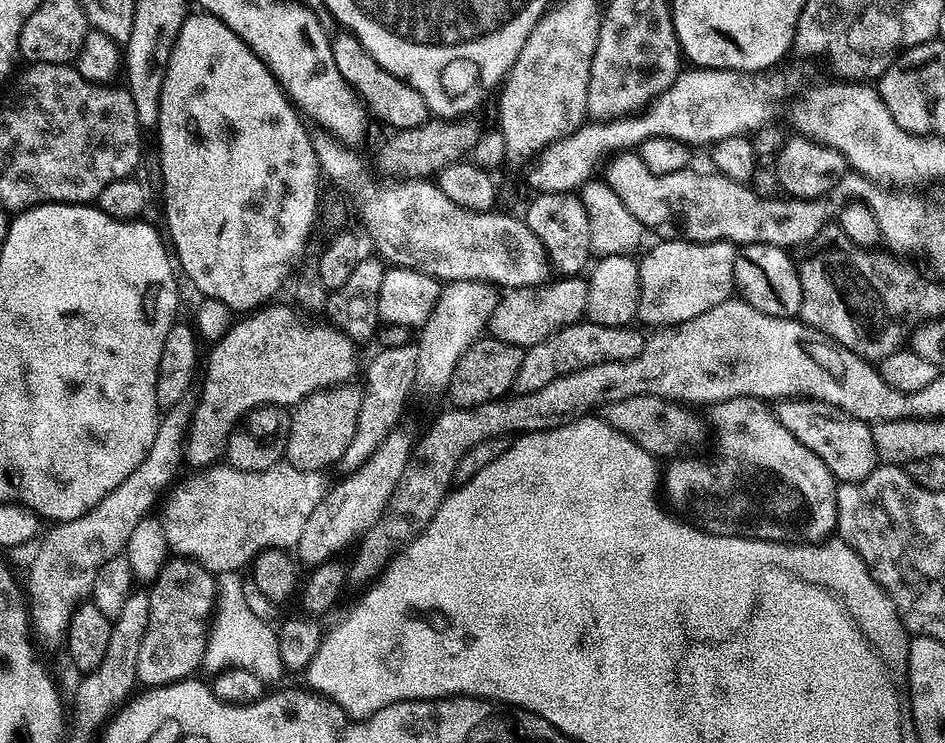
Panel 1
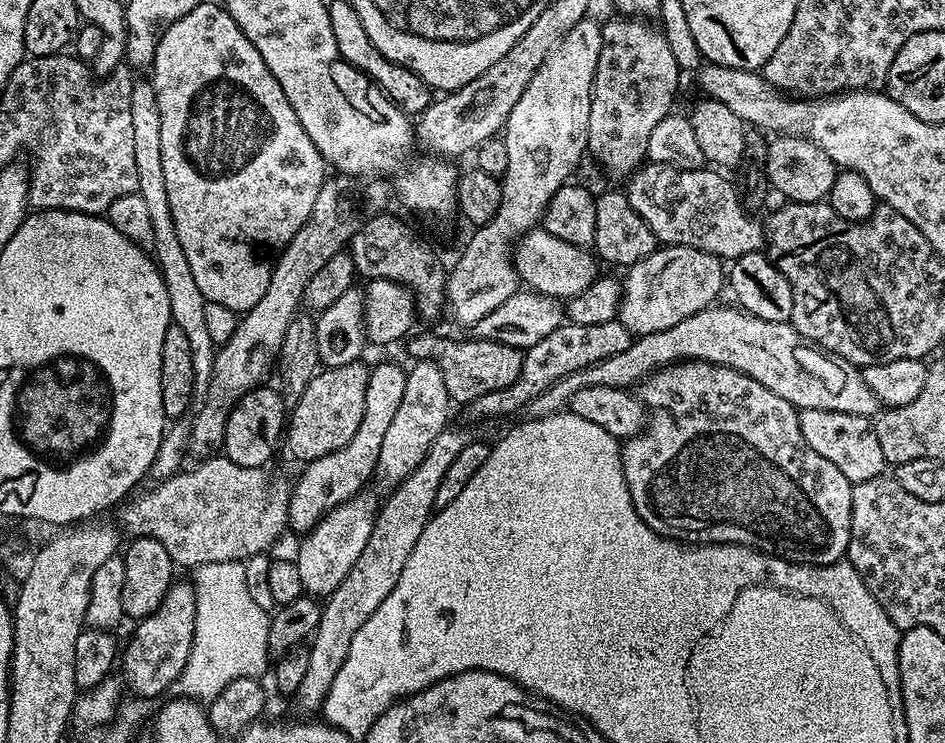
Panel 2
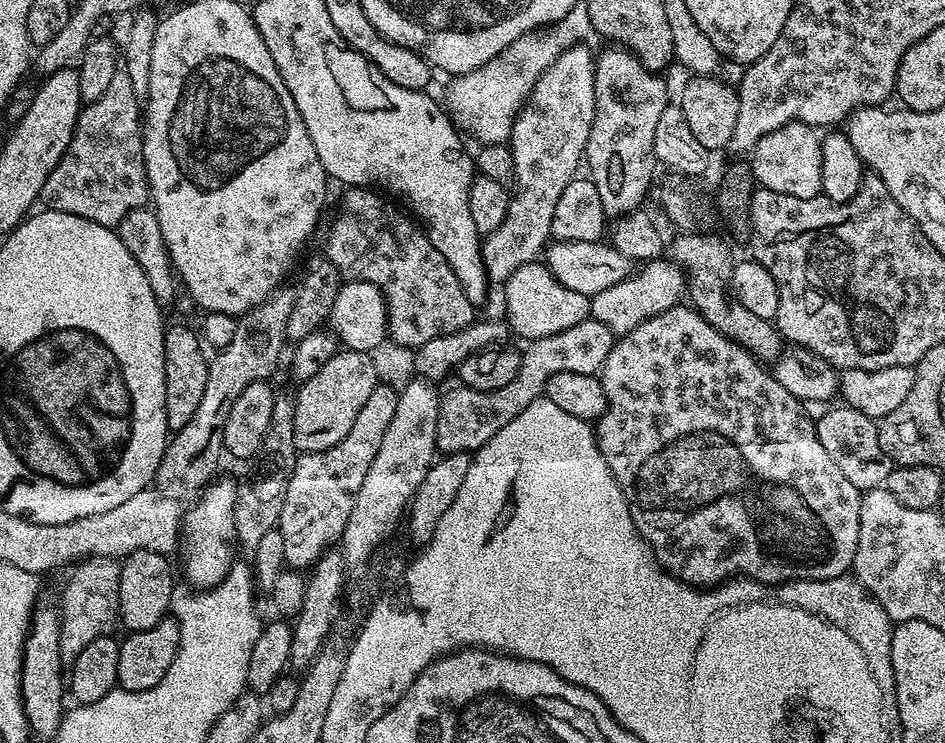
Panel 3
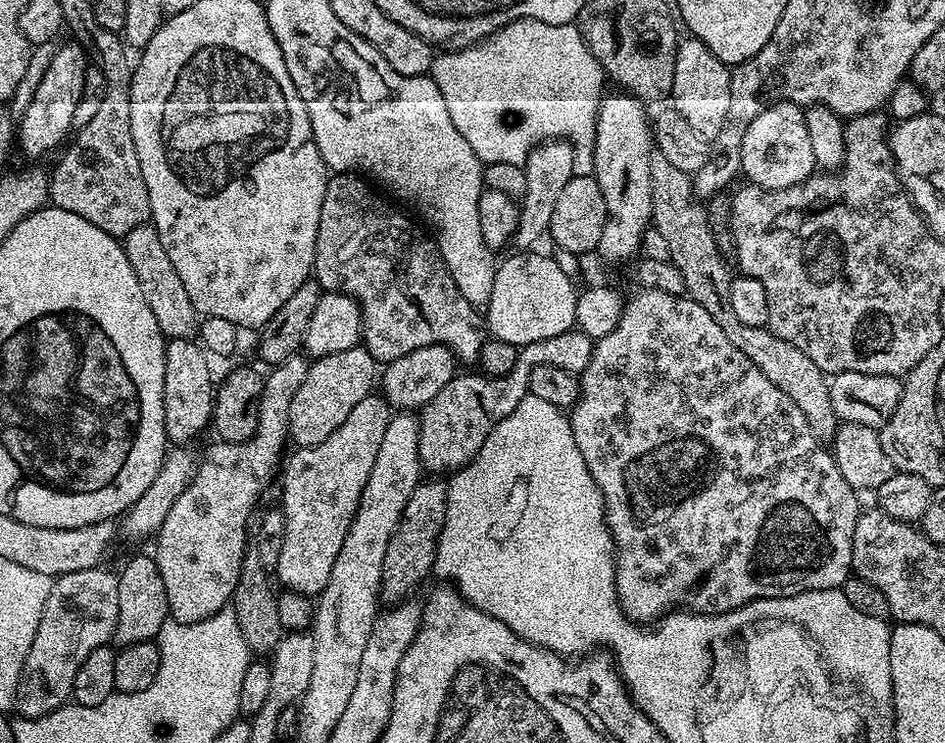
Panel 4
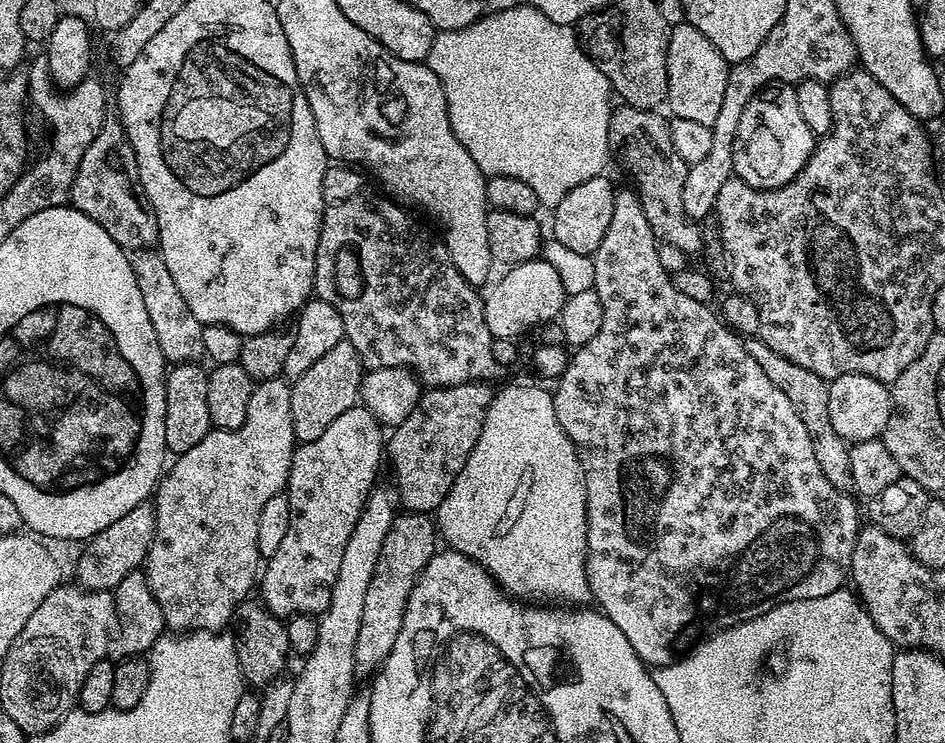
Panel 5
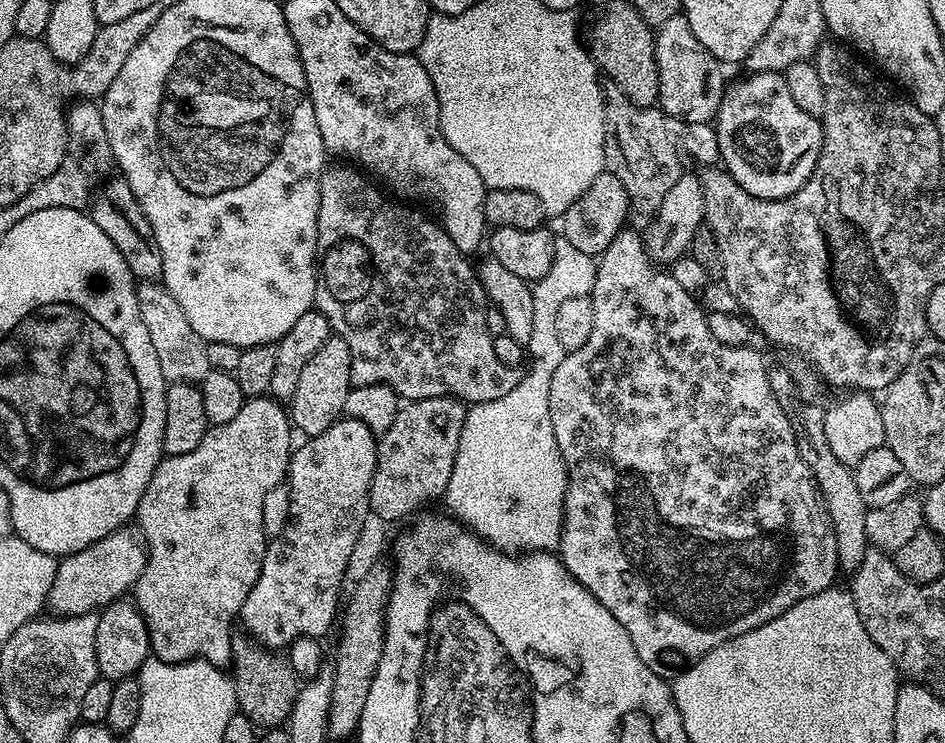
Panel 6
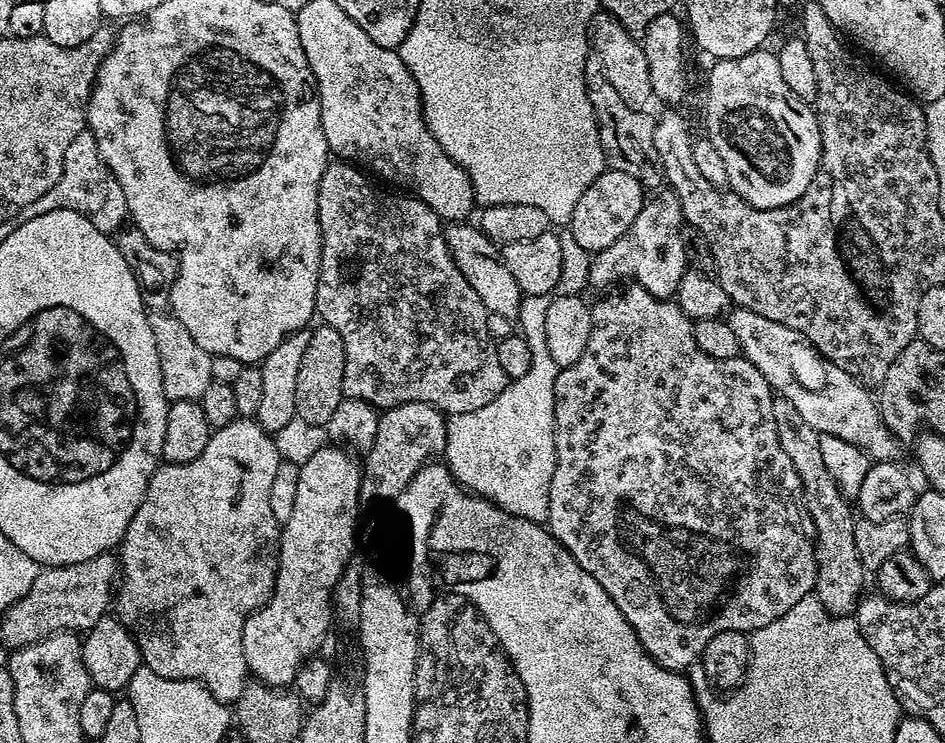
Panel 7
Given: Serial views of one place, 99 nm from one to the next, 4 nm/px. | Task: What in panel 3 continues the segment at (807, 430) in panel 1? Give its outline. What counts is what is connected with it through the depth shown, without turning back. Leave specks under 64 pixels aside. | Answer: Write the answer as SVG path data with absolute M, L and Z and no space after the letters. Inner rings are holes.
M847 406L832 408L824 412L815 421L818 442L822 442L826 454L842 470L843 476L861 490L878 488L886 482L886 474L894 467L894 461L880 441L880 425L873 417L862 414L862 410L854 410Z

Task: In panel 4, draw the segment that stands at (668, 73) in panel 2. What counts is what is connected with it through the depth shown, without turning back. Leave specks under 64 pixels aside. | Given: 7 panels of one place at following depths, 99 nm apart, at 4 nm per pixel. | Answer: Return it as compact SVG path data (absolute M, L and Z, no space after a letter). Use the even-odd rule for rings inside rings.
M616 90L613 96L612 93L605 95L600 102L591 175L596 177L598 186L602 186L602 198L606 198L606 226L602 226L598 249L598 256L604 260L631 261L640 252L640 239L644 237L644 231L652 224L650 166L654 159L654 128L650 123L650 112L648 116L644 108L647 108L645 101L623 90Z

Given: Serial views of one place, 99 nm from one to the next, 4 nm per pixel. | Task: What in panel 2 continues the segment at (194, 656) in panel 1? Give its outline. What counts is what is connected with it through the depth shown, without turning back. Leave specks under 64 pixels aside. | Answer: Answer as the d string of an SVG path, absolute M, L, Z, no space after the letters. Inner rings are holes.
M173 582L166 598L162 598L162 606L154 610L145 620L139 621L135 625L132 637L128 640L128 645L122 648L122 680L129 693L140 698L148 696L160 696L168 687L175 685L180 679L182 670L186 666L186 658L190 658L190 646L194 642L194 618L196 617L196 590L191 583Z

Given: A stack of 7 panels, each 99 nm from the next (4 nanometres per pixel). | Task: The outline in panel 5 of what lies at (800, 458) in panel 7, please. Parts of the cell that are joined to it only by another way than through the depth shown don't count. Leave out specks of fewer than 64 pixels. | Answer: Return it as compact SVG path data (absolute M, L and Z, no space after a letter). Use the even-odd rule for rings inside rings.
M748 338L744 340L746 350L758 366L762 366L766 378L794 402L794 410L802 418L802 426L806 426L806 434L810 434L810 442L814 442L814 458L818 458L818 466L822 466L822 474L838 492L847 493L852 488L852 475L850 474L850 456L848 454L849 443L843 440L838 433L834 431L834 426L830 426L830 406L828 405L828 384L821 376L806 370L806 366L798 366L790 362L790 358L782 358L766 342L759 338Z

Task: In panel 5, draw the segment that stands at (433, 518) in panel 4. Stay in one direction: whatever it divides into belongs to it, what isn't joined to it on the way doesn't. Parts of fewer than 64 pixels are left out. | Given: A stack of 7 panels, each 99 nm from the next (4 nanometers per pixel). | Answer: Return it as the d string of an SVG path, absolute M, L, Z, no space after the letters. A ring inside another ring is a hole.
M401 511L390 526L390 534L386 534L386 542L382 542L382 550L378 554L378 566L374 566L374 578L370 578L370 586L366 586L362 627L358 630L358 643L354 646L357 677L371 677L390 650L394 650L394 642L398 638L398 630L402 630L406 614L406 602L410 602L410 594L422 570L438 551L436 540L438 544L436 521L423 512Z

